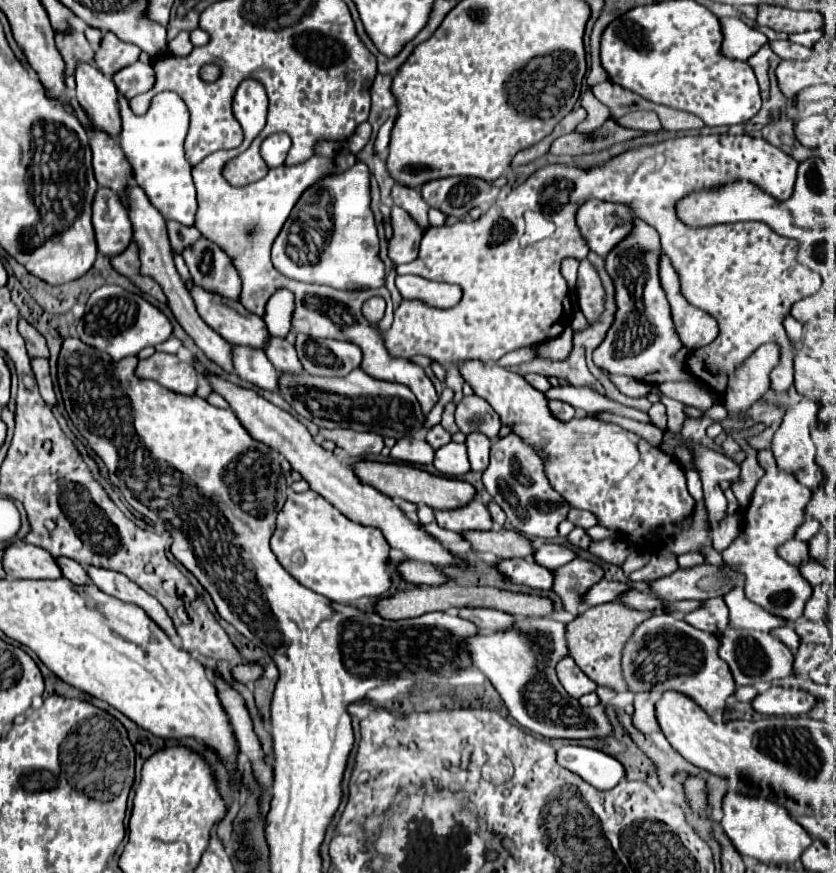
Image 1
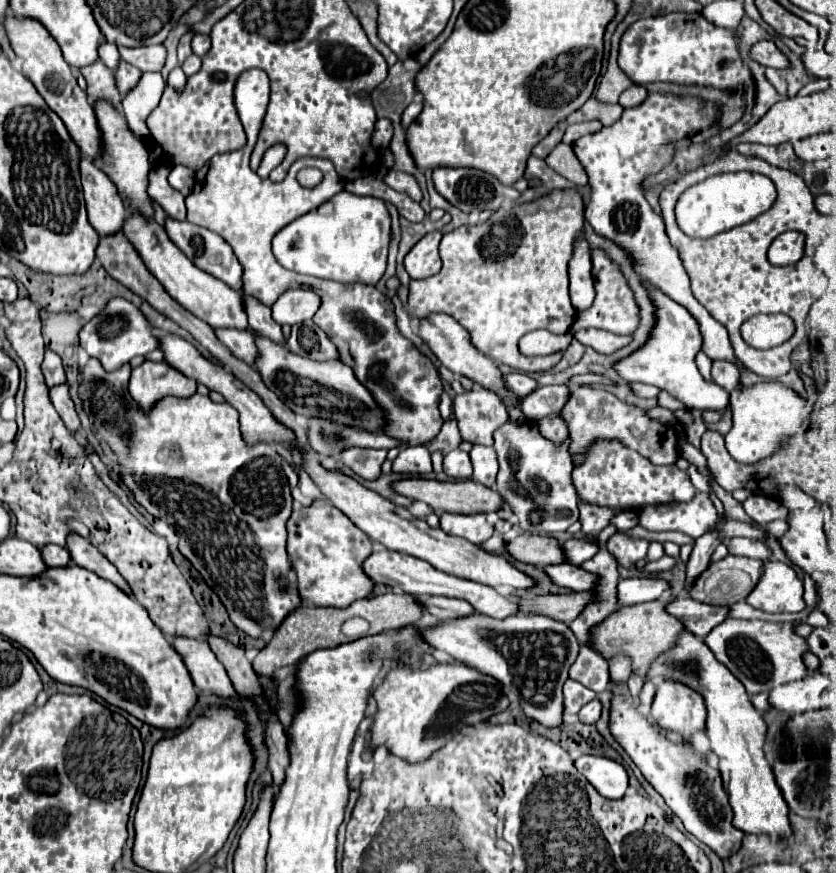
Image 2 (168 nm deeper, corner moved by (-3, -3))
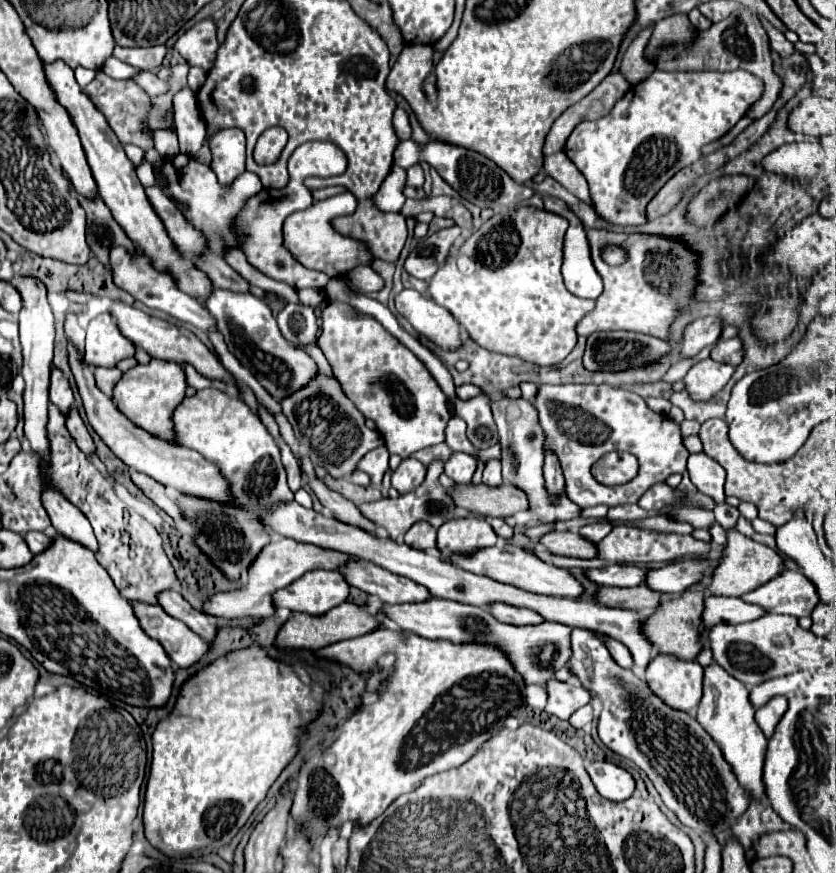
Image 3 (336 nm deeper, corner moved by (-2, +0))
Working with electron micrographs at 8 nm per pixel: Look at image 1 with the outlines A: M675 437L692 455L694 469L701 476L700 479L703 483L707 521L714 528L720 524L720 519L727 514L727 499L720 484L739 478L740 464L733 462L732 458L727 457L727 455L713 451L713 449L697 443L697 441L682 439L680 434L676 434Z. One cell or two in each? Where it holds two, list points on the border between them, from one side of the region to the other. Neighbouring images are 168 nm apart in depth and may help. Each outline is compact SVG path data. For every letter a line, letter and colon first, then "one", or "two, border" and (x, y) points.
A: one

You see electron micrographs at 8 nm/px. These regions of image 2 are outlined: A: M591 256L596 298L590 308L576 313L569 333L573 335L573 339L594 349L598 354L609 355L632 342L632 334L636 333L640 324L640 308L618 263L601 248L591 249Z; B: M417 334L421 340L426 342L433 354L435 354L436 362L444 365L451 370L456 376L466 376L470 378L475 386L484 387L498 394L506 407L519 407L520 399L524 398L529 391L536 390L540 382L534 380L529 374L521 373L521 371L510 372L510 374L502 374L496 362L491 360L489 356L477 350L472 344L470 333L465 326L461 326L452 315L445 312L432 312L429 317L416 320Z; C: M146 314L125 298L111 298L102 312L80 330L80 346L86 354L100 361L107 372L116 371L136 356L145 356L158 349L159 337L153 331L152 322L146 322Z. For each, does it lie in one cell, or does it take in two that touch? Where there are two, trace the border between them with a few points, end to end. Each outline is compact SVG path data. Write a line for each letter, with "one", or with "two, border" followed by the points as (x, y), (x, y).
A: two, border (573, 335), (580, 329), (587, 327), (596, 327), (618, 334), (631, 335)
B: two, border (503, 374), (500, 377), (502, 384), (519, 400)
C: one

